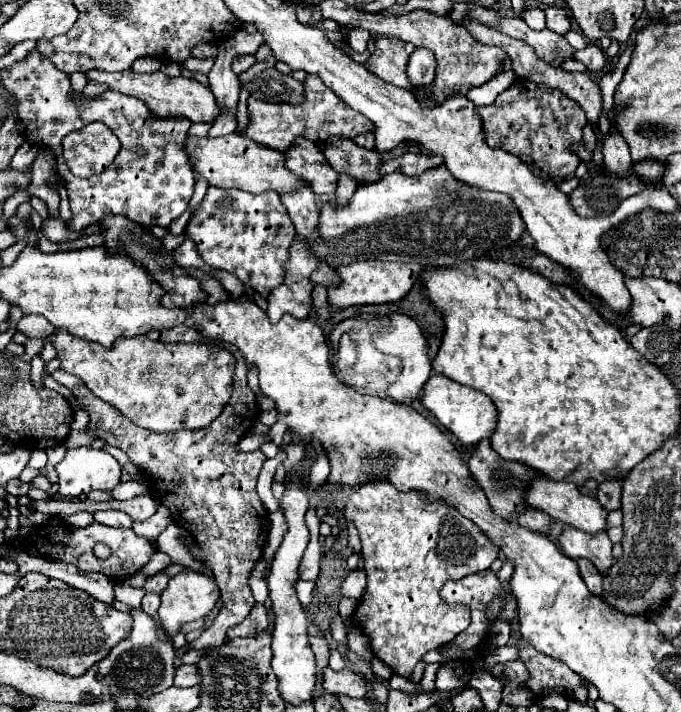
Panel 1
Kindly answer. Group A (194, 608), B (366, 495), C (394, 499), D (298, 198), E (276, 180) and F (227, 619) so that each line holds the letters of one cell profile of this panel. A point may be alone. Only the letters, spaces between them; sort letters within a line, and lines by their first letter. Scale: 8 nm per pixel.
A
B C
D
E
F

